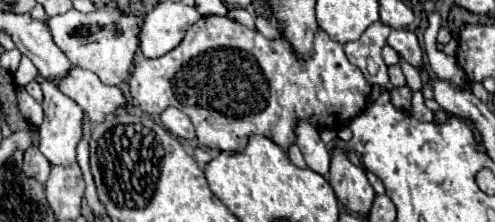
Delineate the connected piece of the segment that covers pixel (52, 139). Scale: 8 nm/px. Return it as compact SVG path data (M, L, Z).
M50 81L40 83L44 93L44 123L38 127L40 131L40 145L38 149L42 155L50 161L50 165L74 165L76 163L76 141L80 141L80 121L84 119L84 111L76 101L72 101L68 95L64 95L56 85Z

